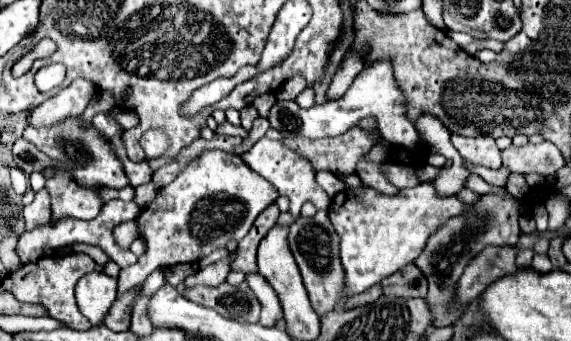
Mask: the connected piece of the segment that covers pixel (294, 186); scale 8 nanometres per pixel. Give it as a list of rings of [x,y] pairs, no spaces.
[[[263,137],[258,140],[253,147],[240,156],[244,158],[244,162],[254,168],[258,174],[262,174],[264,178],[268,178],[270,182],[280,194],[290,198],[290,214],[294,218],[300,216],[300,208],[304,203],[311,202],[318,210],[326,210],[330,207],[331,198],[324,189],[315,182],[315,173],[310,168],[308,162],[304,162],[302,156],[296,156],[294,151],[289,149],[282,140],[272,140]]]

